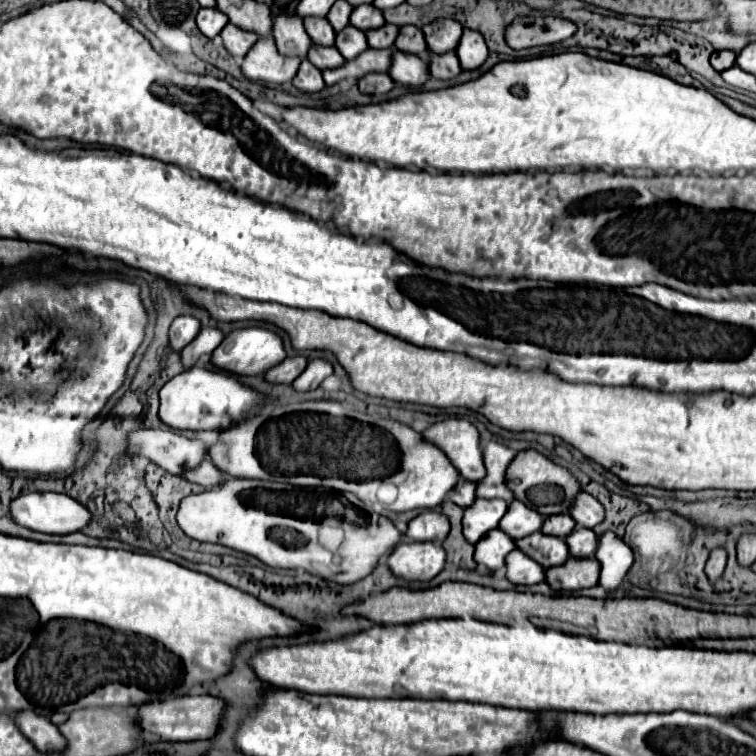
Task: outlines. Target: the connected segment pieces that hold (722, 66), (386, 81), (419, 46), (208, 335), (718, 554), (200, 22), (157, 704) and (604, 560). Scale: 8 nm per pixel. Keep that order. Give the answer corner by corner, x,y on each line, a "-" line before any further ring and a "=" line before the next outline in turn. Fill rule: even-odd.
715,51
713,55
711,55
711,65
713,65
713,69
715,71
725,71
725,69
729,69
729,67
733,67
735,65
735,53
731,53
731,51
=
369,75
359,81
359,91
367,95
383,95
389,93
393,87
395,83
389,75
=
407,25
407,27
399,29
399,37
397,37
395,47
399,51
411,53
411,55
425,55
427,53
423,31
417,29
417,27
413,27
413,25
=
205,327
205,329
201,329
199,335
197,335
187,347
183,347
183,361
185,361
187,369
193,367
195,361
197,361
203,353
213,353
213,351
219,347
221,341
223,341
223,333
221,333
219,329
215,329
215,327
=
713,549
711,555
709,555
709,561
707,561
707,567
705,567
705,573
707,573
709,581
717,581
723,575
725,563
727,563
725,549
=
213,7
213,9
199,9
199,13
197,13
197,27
209,39
213,39
227,23
229,21
225,19
225,15
217,7
=
175,697
165,701
149,701
137,709
137,727
143,733
157,735
161,741
195,741
215,735
225,703
221,699
201,697
=
605,533
599,539
595,559
601,563
599,585
609,593
617,591
625,583
625,577
635,561
631,547
617,535
609,535
609,533

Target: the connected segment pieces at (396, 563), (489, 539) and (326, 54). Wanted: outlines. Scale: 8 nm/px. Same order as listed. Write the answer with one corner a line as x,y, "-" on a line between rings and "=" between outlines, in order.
401,543
387,565
407,581
429,581
445,567
445,549
437,543
=
493,529
475,545
475,561
485,565
489,571
497,571
505,567
505,557
513,549
515,541
501,529
=
317,45
311,47
307,59
315,67
319,67
321,71
325,71
325,69
337,69
337,67
341,67
345,63
343,55
335,47
317,47

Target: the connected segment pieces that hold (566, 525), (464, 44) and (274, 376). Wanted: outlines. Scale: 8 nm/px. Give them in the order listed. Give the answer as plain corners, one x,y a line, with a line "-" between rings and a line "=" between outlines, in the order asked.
553,515
553,517
547,517
541,531
545,535
555,535
555,537
561,537
565,539
569,535
569,531
575,529
575,519
571,515
=
463,29
463,37
455,53
461,61
461,67
467,71
479,69
489,57
489,49
487,49
483,35
477,31
469,31
469,29
=
295,355
295,357
287,357
285,361
281,361
279,365
271,367
265,373
265,379
271,383
293,383
307,367
307,357
305,355

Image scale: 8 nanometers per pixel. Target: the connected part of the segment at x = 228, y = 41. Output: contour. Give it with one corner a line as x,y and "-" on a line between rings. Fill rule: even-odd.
231,23
221,31
223,37
223,45
225,49
235,57
235,61
241,65
243,57
249,53
249,49
257,43
257,35
249,33
249,31
241,31
239,27
233,27

